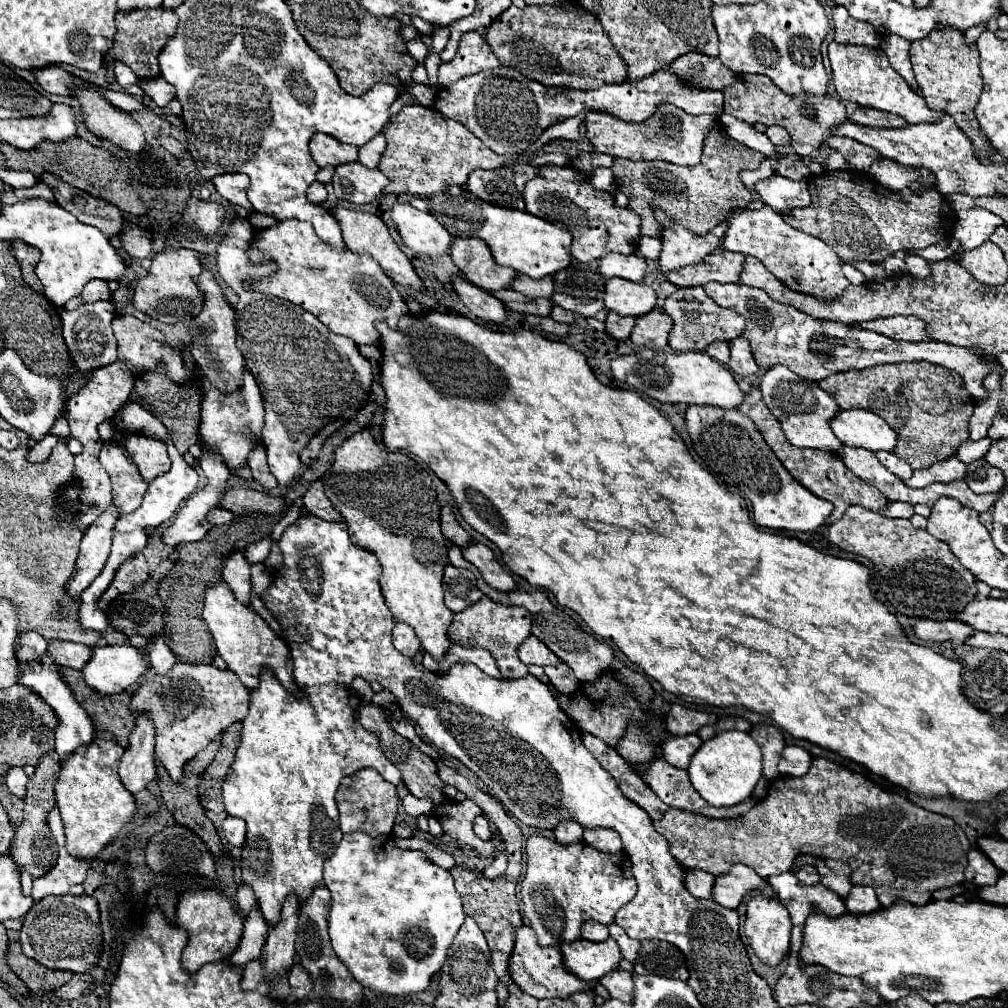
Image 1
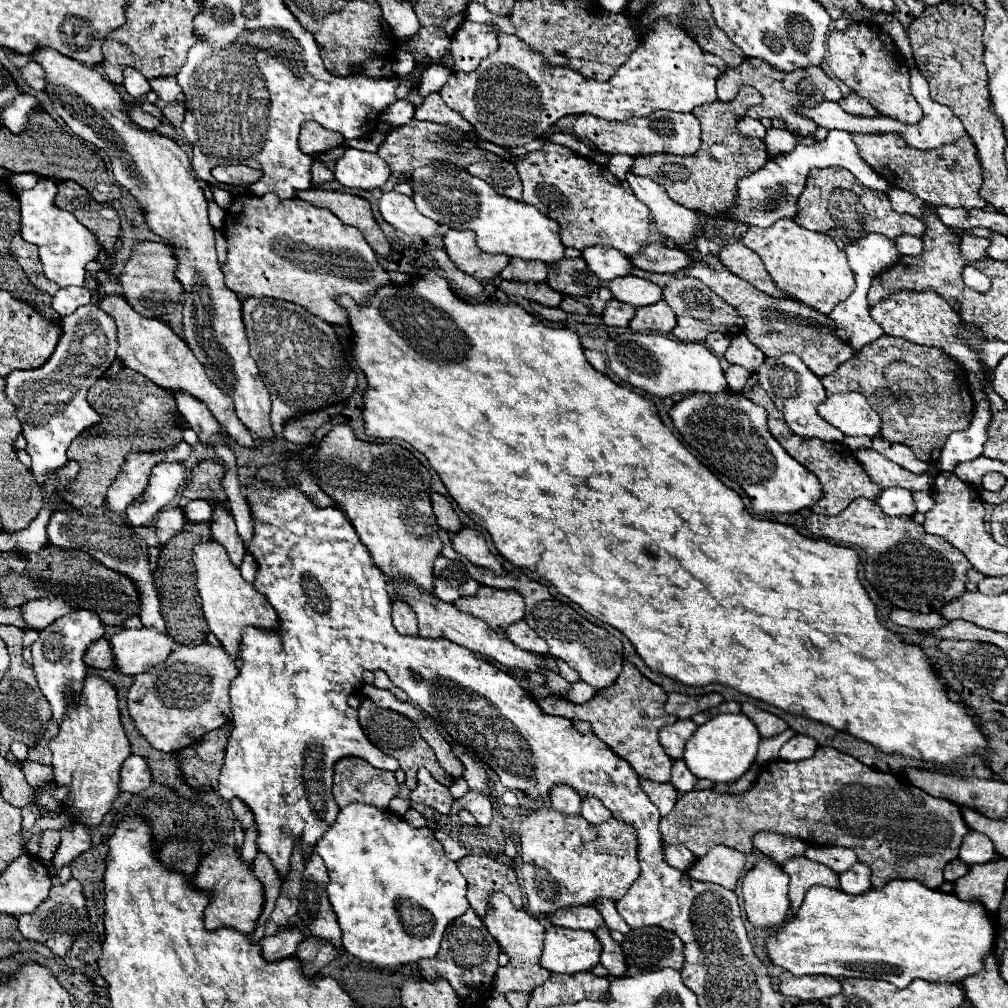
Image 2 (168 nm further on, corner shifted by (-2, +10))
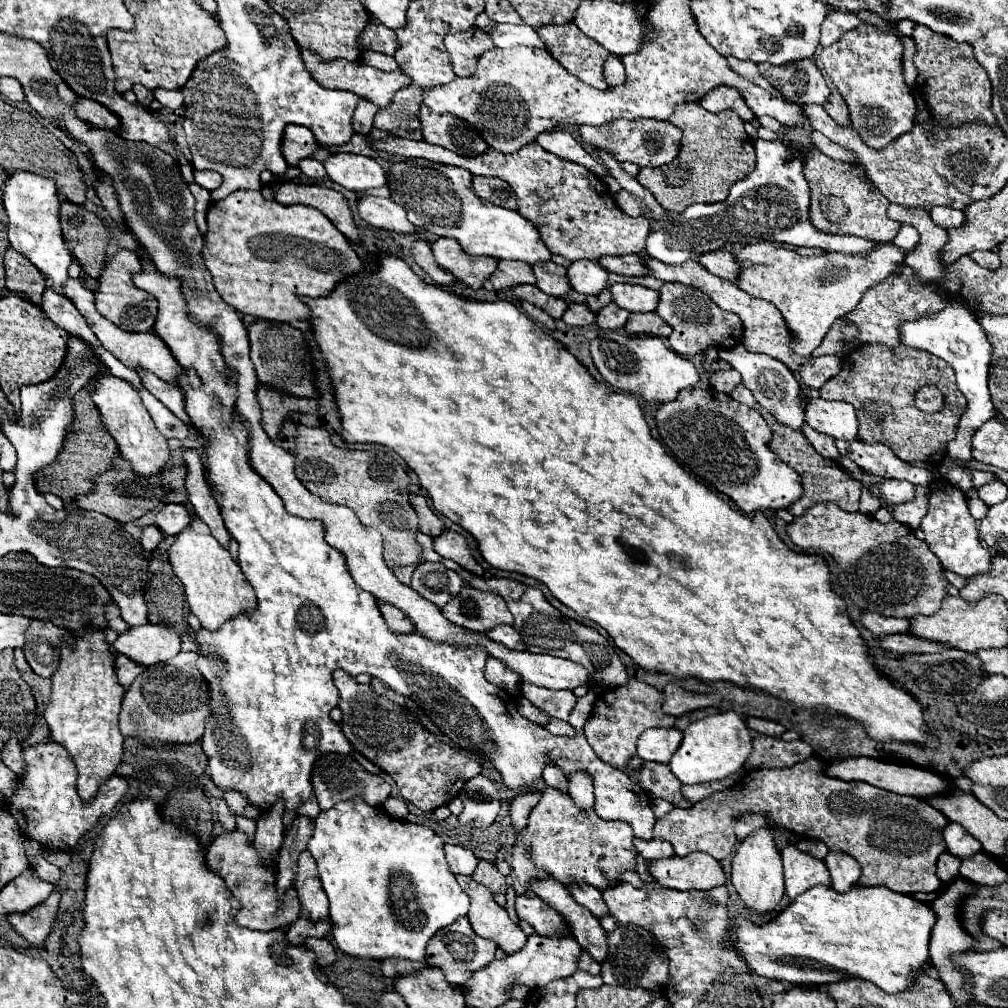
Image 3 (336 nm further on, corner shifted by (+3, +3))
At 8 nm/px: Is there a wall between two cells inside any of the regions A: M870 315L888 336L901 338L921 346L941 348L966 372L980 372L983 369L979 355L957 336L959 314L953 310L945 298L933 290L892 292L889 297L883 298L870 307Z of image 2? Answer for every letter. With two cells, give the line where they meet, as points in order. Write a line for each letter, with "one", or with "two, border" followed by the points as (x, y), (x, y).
A: one

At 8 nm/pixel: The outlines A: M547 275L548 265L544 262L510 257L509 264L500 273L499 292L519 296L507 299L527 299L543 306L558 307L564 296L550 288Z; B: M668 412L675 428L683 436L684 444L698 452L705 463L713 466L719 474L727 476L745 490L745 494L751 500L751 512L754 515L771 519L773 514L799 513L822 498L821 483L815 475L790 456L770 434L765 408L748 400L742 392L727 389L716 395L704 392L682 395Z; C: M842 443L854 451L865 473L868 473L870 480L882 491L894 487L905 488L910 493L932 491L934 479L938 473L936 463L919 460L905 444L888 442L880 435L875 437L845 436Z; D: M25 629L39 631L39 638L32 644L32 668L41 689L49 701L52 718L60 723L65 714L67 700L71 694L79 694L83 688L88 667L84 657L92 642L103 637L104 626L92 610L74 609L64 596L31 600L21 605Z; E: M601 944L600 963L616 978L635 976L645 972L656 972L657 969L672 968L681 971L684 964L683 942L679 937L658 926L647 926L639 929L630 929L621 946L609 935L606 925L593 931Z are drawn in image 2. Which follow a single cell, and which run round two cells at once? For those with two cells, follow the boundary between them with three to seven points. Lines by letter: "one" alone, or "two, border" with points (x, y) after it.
A: two, border (499, 280), (522, 281), (545, 281)
B: one
C: two, border (854, 451), (860, 448), (873, 449), (912, 473), (935, 473)
D: two, border (74, 610), (55, 619), (39, 631)
E: two, border (621, 946), (626, 966), (624, 976)

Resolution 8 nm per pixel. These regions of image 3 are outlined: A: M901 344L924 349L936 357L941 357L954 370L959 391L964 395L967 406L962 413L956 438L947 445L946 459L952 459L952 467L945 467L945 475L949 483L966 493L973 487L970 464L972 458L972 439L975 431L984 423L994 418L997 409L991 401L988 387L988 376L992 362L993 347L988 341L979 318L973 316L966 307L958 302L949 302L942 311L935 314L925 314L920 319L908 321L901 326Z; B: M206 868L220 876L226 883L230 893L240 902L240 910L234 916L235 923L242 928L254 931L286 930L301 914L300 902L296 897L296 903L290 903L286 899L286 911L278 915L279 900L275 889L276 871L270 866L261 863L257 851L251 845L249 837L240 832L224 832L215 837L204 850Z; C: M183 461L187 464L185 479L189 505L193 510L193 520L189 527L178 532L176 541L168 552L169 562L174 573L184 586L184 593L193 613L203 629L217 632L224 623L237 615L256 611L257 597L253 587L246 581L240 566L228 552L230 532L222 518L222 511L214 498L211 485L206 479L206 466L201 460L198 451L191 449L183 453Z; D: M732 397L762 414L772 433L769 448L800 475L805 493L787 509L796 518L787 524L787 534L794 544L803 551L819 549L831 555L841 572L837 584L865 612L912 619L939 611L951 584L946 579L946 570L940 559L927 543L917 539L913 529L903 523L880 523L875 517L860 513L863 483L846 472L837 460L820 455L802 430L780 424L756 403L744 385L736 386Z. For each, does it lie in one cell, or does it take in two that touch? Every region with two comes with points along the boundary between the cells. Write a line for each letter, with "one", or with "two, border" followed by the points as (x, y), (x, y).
A: one
B: one
C: two, border (193, 514), (204, 523), (209, 532), (227, 549)
D: two, border (858, 510), (846, 511), (832, 502), (818, 502), (800, 516), (795, 517)

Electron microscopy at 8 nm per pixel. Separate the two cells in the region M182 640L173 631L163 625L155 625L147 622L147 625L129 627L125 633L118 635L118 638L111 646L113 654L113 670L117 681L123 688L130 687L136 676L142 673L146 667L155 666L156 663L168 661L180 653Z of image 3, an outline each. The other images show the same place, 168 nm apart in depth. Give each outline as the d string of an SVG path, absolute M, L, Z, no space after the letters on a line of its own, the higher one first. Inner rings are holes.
M147 622L147 625L129 627L111 646L115 654L126 655L143 667L155 666L180 653L182 640L163 625Z
M121 653L113 654L113 670L116 674L117 681L123 688L130 687L136 676L144 671L145 667L138 663L132 662L126 655Z

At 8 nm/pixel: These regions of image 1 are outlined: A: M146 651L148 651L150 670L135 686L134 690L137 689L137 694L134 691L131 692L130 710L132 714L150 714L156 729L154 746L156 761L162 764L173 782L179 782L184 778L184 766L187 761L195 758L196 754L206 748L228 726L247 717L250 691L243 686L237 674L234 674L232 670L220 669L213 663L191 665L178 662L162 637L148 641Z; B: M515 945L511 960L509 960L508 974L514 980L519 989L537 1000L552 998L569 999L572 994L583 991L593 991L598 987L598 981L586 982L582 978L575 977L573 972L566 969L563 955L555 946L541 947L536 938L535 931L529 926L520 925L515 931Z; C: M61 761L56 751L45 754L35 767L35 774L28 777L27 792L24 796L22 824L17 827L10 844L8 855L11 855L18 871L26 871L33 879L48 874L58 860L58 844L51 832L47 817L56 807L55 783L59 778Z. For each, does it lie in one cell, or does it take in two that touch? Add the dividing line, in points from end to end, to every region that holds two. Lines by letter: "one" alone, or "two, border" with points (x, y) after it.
A: two, border (178, 662), (162, 675), (155, 674), (150, 670)
B: one
C: one

